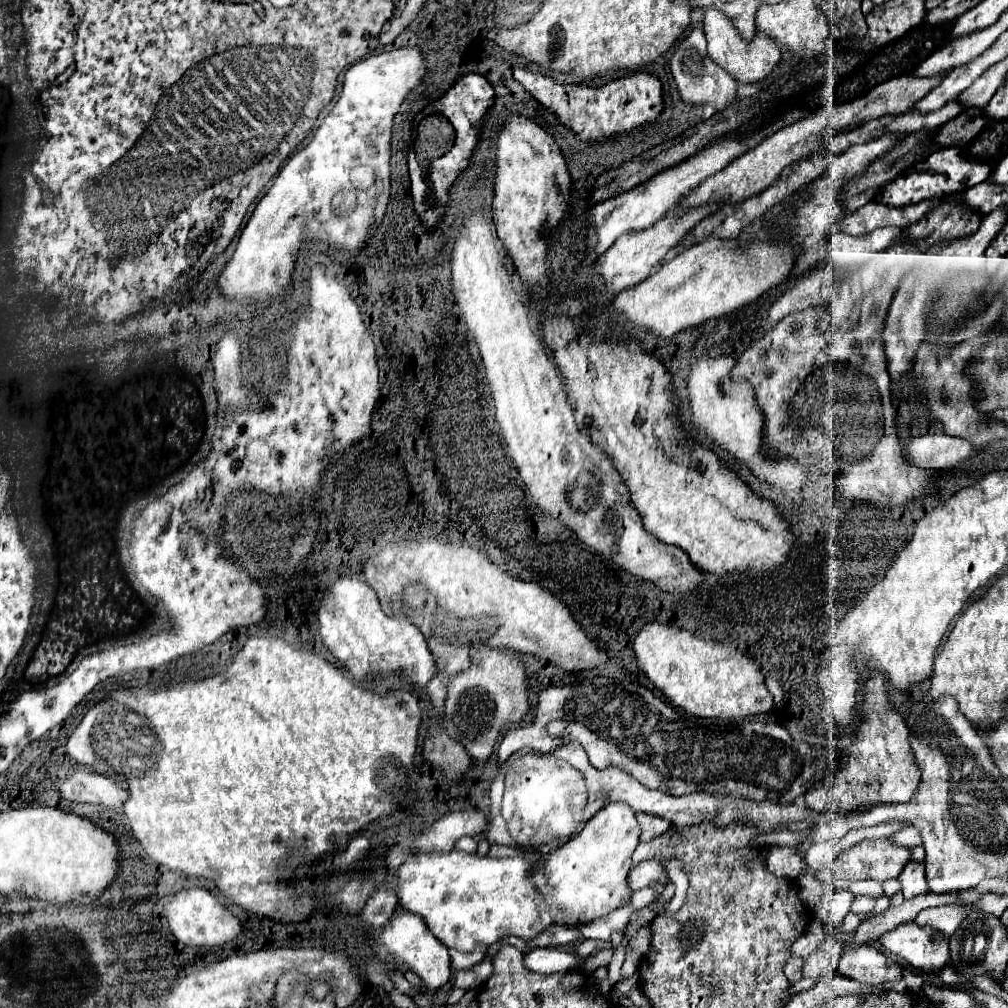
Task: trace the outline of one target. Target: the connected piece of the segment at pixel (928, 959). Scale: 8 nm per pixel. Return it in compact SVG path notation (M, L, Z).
M915 923L899 925L895 931L883 933L879 943L885 949L887 935L887 951L905 959L913 969L925 973L937 973L949 963L949 941L947 937L933 927L919 927Z

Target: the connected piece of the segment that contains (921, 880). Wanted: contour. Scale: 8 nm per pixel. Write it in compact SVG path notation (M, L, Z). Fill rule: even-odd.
M909 861L909 865L901 871L901 875L897 879L903 885L903 897L905 899L913 899L917 895L929 893L929 887L927 887L927 881L925 881L925 865L923 863Z

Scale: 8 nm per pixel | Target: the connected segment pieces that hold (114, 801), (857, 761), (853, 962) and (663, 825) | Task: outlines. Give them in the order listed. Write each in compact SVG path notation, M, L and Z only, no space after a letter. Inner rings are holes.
M77 771L61 785L61 797L75 803L93 803L103 805L113 814L113 809L119 809L127 803L129 791L117 783L113 777L105 777L99 773Z
M875 675L873 681L865 681L865 719L857 723L855 745L841 751L843 761L827 783L817 785L805 795L807 807L819 813L847 815L863 813L871 807L883 803L907 803L919 787L921 771L913 759L913 749L909 743L909 729L901 715L891 703L887 703L885 679ZM823 789L827 789L829 799L823 799Z
M871 945L845 949L843 957L839 960L837 972L843 977L869 985L895 981L901 977L901 967L895 965L891 957L887 957Z
M637 813L637 819L641 821L641 827L643 827L643 837L641 837L641 841L649 841L649 839L665 833L665 831L671 827L669 821L661 819L661 817L657 817L657 815L649 815L649 813Z

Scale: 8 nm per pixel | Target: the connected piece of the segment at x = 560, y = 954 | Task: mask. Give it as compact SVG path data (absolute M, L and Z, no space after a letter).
M533 949L525 955L525 967L533 973L557 973L557 971L571 971L581 965L573 953L561 949Z

